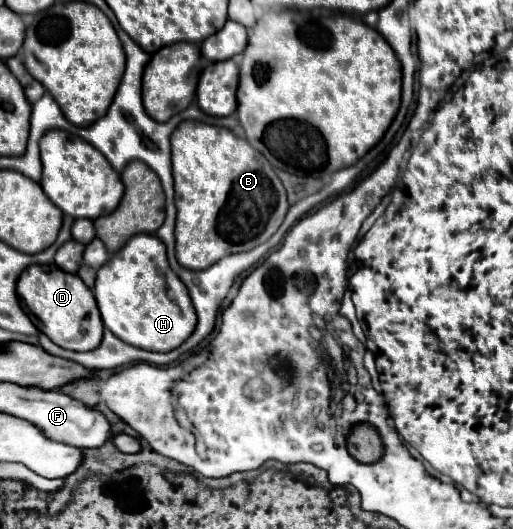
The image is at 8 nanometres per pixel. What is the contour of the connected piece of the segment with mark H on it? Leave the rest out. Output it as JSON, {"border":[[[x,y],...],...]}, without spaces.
{"border":[[[154,234],[132,236],[128,244],[108,260],[108,266],[98,270],[94,296],[104,326],[120,340],[142,350],[170,352],[196,328],[196,312],[192,310],[186,286],[168,266],[166,246]]]}

